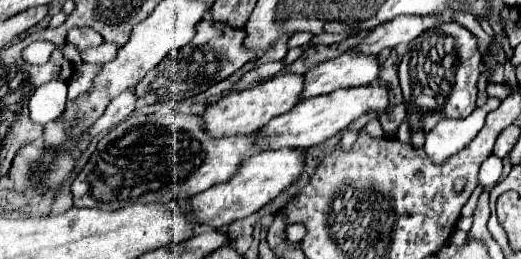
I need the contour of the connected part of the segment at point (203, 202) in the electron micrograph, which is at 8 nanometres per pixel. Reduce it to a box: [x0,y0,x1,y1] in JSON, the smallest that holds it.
[190,148,306,228]

